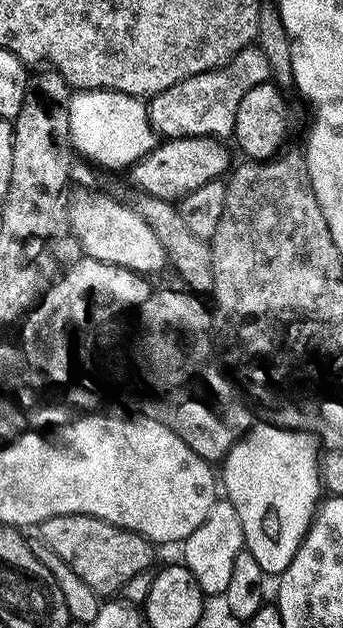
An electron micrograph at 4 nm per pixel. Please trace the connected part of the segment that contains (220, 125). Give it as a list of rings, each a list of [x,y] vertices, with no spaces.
[[[255,45],[247,46],[238,52],[225,66],[216,70],[190,76],[166,92],[156,94],[147,103],[148,119],[157,135],[169,138],[218,138],[228,140],[233,137],[236,128],[238,104],[242,96],[258,84],[269,81],[268,61]]]

